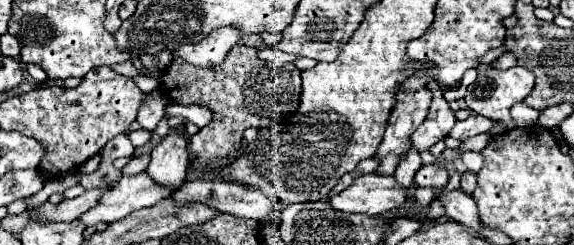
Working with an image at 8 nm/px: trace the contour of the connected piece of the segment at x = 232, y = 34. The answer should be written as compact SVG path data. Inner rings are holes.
M224 27L224 29L212 31L200 43L182 45L180 49L174 51L174 55L180 55L184 61L190 61L192 65L212 67L212 65L220 65L220 61L224 61L228 51L234 45L238 45L238 39L240 39L238 29Z

